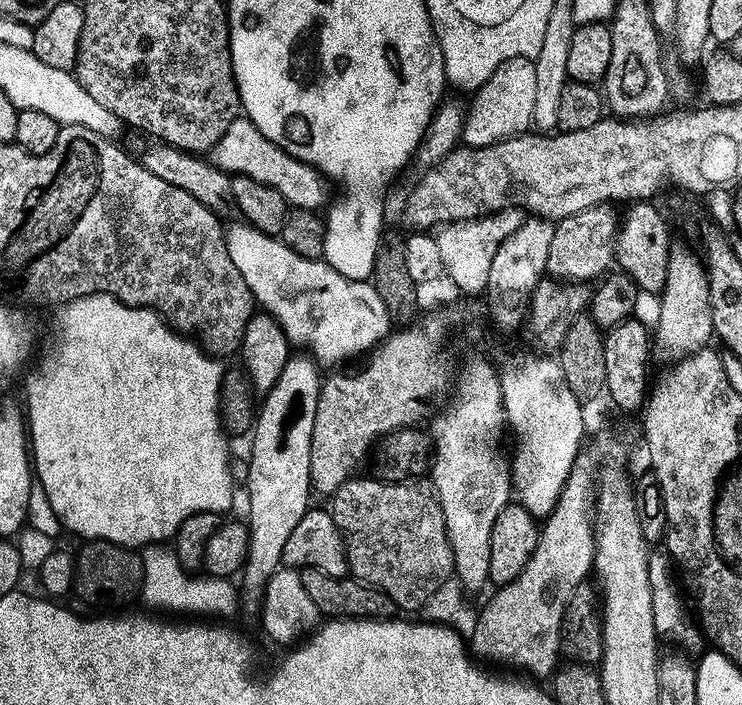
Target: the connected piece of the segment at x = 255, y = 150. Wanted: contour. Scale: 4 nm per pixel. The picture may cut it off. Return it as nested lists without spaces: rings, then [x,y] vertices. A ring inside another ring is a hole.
[[[243,114],[230,124],[230,130],[212,148],[210,160],[221,171],[232,176],[254,178],[254,182],[262,182],[262,186],[278,190],[289,209],[305,208],[315,212],[325,207],[324,199],[328,196],[324,189],[325,177],[317,168],[311,168],[306,162],[282,150],[282,146],[270,142],[270,138],[266,138],[266,134],[262,134],[262,130],[258,130],[258,126],[254,126],[254,122]]]

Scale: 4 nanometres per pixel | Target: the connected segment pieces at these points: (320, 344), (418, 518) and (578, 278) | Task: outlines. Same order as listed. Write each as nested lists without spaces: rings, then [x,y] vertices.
[[[247,222],[229,223],[224,241],[226,250],[230,250],[230,262],[238,266],[238,274],[242,274],[242,278],[246,278],[246,286],[250,286],[253,301],[280,323],[289,345],[312,347],[311,355],[321,365],[340,364],[343,360],[354,359],[355,356],[363,357],[389,335],[388,311],[376,285],[368,280],[346,278],[338,274],[338,270],[334,270],[334,266],[330,266],[324,259],[302,258],[277,237],[267,236],[265,232],[260,232]]]
[[[381,478],[356,479],[345,480],[344,485],[330,496],[330,511],[346,546],[348,571],[361,584],[376,589],[381,597],[388,599],[389,596],[398,607],[408,611],[405,613],[419,613],[424,603],[434,594],[434,590],[438,590],[438,586],[454,576],[454,554],[440,501],[427,487],[419,488],[419,483],[416,482],[396,483]]]
[[[607,203],[596,204],[593,208],[582,210],[555,225],[547,268],[549,277],[560,282],[592,282],[603,277],[613,267],[618,212],[616,216],[612,208],[615,207]]]

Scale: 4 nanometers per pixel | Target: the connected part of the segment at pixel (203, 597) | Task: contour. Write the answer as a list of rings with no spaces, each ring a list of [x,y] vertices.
[[[163,543],[150,544],[143,549],[144,587],[142,597],[149,604],[149,609],[165,608],[165,613],[193,612],[193,617],[200,618],[203,612],[232,612],[241,603],[242,596],[231,583],[231,579],[207,574],[193,574],[180,563],[175,551]]]

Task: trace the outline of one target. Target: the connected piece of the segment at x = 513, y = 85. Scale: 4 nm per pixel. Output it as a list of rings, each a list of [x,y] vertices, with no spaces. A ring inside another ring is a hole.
[[[510,58],[502,62],[473,98],[465,115],[461,139],[467,147],[484,148],[509,136],[523,135],[533,123],[536,101],[536,68],[533,60]]]

